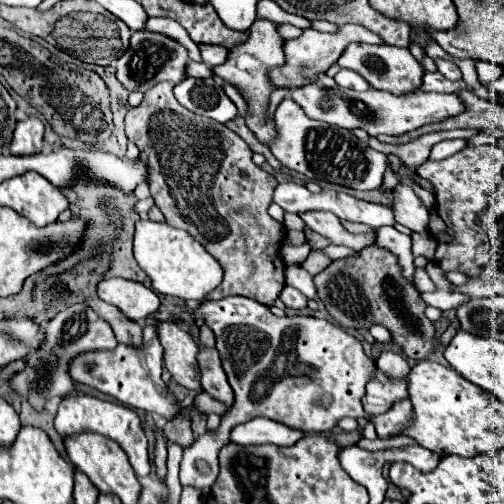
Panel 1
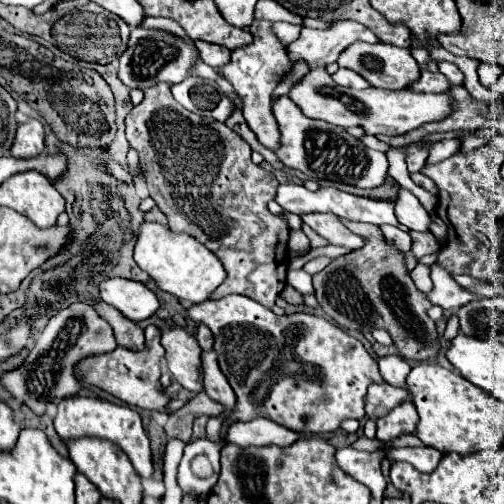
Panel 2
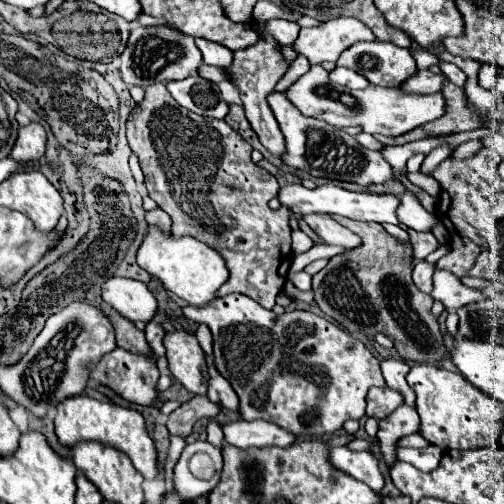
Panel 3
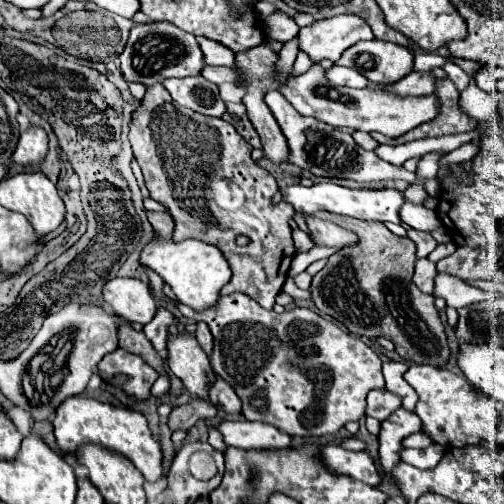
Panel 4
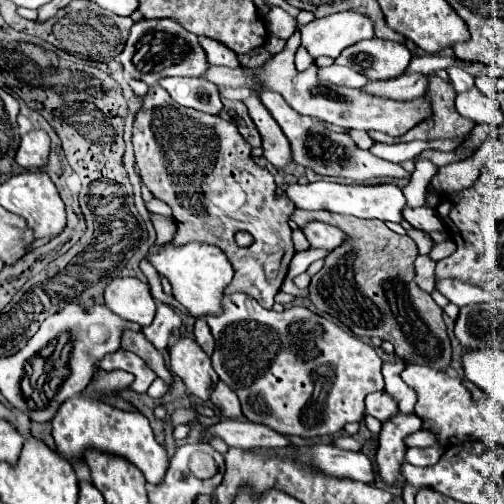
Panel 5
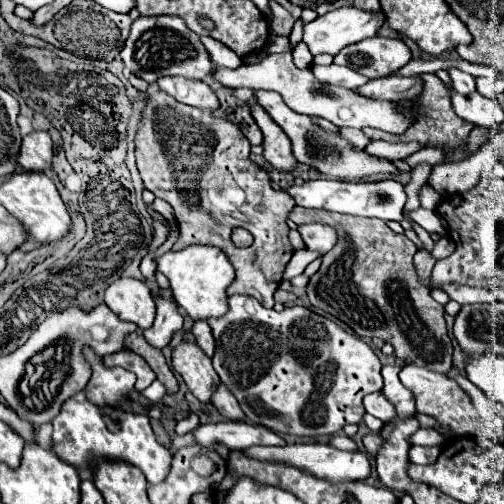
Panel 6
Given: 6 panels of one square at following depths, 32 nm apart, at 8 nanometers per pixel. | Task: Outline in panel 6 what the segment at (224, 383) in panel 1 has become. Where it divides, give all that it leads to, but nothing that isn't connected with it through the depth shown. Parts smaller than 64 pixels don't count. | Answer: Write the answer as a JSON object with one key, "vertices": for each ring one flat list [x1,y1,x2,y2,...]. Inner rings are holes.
{"vertices":[[220,384,220,388,214,392,214,396,212,396,212,404,218,408,218,412,224,416,224,418,228,418,228,420,244,420,244,412,242,412,242,408,238,406,238,402,236,402,236,398,228,392,228,388,224,388,222,384]]}

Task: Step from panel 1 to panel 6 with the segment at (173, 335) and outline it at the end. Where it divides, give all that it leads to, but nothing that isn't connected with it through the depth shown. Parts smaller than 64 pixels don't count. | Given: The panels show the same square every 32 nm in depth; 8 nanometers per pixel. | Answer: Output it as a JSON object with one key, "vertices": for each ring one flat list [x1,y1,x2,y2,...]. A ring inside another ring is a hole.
{"vertices":[[182,342,172,352,172,368,184,378,188,390,204,404,220,386,220,378,214,372,210,358,192,342]]}

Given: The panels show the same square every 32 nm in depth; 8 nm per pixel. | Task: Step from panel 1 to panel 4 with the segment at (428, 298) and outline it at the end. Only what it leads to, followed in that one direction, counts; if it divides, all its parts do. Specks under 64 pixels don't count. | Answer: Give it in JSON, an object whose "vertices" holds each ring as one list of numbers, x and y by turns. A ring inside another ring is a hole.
{"vertices":[[438,272,434,280,434,294,444,296,446,304,454,308,462,308,472,302,484,302,490,298,490,292,474,288,462,280,456,280,452,275]]}

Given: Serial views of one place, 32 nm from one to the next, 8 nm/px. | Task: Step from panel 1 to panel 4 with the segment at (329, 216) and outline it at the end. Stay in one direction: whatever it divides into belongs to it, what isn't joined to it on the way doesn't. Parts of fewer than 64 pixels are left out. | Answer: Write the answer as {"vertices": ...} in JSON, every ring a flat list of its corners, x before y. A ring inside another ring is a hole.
{"vertices":[[308,218,308,236,314,242,314,246,328,246,328,248,342,248,352,242,356,242,356,236,352,236,348,230,326,222,318,218]]}

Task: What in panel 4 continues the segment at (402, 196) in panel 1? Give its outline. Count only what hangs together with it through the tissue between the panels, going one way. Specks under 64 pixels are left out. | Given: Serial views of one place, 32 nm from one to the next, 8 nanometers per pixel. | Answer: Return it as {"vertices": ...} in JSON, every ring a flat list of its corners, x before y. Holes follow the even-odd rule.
{"vertices":[[408,200,404,202,404,206,400,208,400,218,402,222,406,222,410,228,414,230,424,230,424,232,432,232,436,228,442,226,440,218,436,216,434,210,428,210,424,206,414,206]]}

